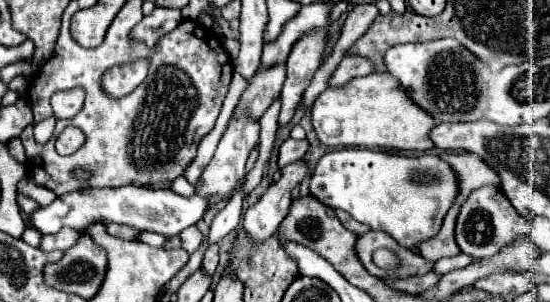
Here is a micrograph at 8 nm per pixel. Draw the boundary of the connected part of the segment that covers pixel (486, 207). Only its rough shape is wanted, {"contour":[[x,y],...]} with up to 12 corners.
{"contour":[[494,185],[472,191],[456,243],[474,259],[532,235]]}

